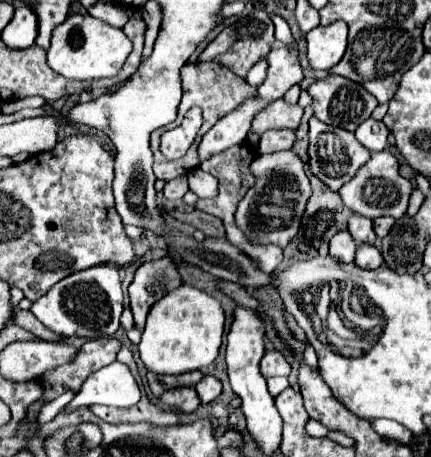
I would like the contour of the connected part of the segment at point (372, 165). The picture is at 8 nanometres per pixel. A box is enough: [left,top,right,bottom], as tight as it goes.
[339,150,413,218]

